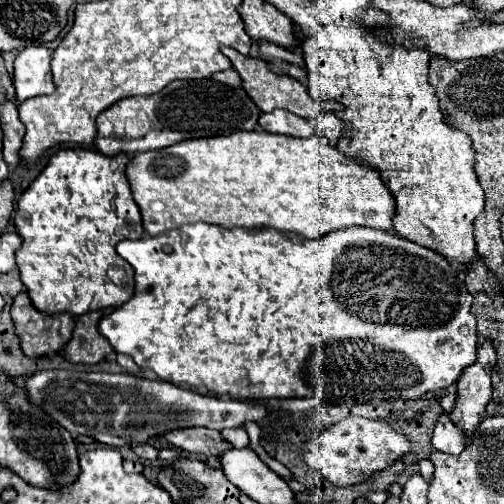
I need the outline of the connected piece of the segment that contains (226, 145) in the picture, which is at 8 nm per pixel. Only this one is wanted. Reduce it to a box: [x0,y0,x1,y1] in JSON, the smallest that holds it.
[128,130,396,238]

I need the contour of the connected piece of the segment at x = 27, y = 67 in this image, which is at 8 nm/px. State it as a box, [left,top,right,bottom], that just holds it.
[14,46,56,102]

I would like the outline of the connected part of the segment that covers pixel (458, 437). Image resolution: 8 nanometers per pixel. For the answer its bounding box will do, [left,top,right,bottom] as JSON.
[432,414,466,454]

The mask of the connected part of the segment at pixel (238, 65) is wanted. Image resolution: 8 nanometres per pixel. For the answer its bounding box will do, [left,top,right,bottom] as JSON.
[224,46,342,118]

